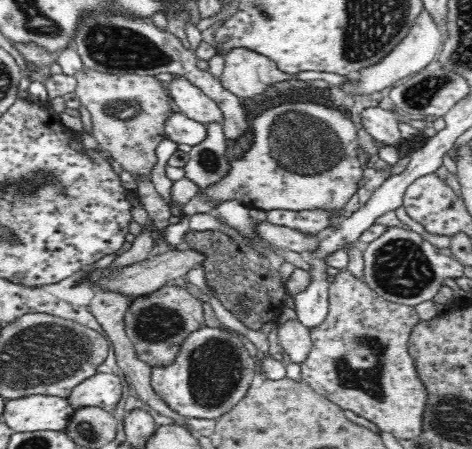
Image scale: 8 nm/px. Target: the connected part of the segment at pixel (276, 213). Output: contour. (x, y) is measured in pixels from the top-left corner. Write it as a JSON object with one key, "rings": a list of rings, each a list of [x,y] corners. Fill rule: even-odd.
{"rings":[[[269,210],[266,220],[271,224],[296,228],[307,234],[317,234],[323,228],[329,227],[329,213],[325,210]]]}

